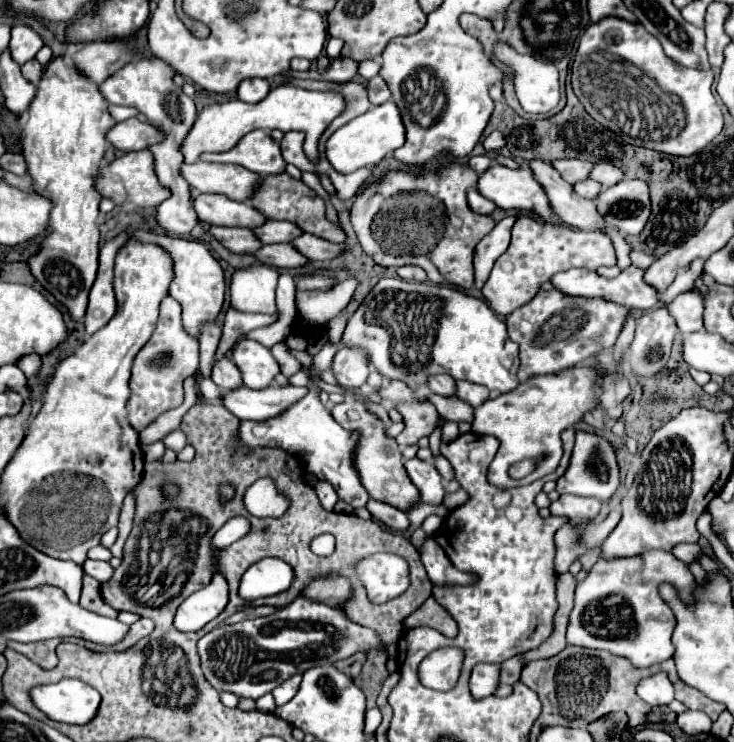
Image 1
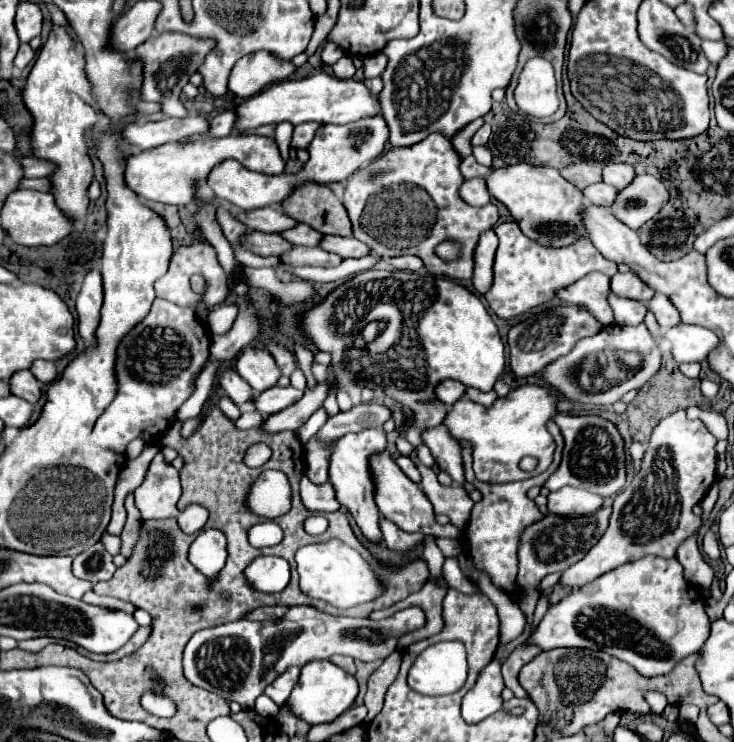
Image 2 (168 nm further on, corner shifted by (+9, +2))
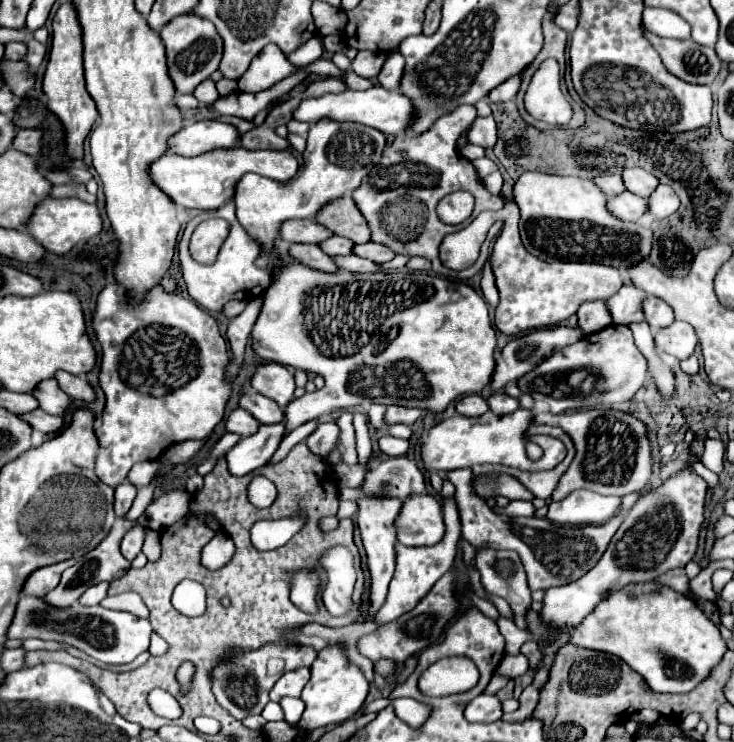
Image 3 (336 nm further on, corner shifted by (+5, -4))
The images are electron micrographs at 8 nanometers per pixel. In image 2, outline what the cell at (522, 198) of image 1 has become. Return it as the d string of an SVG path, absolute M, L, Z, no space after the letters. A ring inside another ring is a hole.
M517 163L493 169L487 177L487 189L489 195L499 199L523 225L525 235L537 239L537 243L545 247L571 245L577 237L585 235L585 229L577 217L577 209L583 205L581 191L569 185L569 181L565 181L553 167Z

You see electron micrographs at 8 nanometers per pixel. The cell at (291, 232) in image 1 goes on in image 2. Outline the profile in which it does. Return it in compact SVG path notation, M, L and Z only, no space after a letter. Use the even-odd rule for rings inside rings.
M295 225L291 229L287 229L285 233L279 233L285 241L293 243L293 245L307 245L307 247L315 247L321 239L321 233L317 233L315 229L311 229L309 225Z

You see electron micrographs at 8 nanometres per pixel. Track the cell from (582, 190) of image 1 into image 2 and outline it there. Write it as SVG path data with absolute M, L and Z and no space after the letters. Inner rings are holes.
M593 183L583 189L583 197L593 205L605 205L609 207L613 203L613 197L617 197L617 189L605 183Z

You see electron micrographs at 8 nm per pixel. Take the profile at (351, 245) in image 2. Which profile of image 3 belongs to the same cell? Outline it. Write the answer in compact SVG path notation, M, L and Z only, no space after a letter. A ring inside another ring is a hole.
M369 241L369 243L363 243L363 245L357 245L355 255L373 259L373 261L377 261L377 263L387 263L387 261L391 261L391 259L395 257L395 253L393 253L389 247L381 245L381 243L371 243L371 241Z

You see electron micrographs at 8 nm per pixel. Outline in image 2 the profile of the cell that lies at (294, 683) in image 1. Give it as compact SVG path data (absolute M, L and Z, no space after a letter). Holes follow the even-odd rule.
M290 667L285 673L281 673L281 675L265 689L265 695L269 695L277 705L285 703L285 699L289 697L289 693L291 693L299 679L300 670L299 667Z

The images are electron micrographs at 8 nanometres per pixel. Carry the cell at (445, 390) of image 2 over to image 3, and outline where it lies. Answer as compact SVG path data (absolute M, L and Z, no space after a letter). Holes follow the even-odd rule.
M467 395L467 397L463 397L455 407L457 407L457 413L467 415L467 417L483 415L483 413L489 411L487 399L483 399L481 395Z

